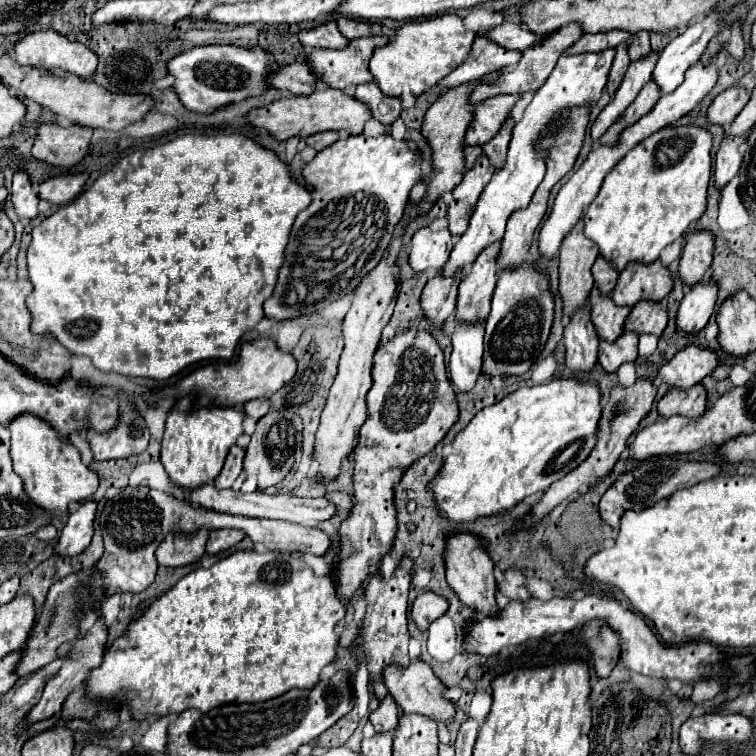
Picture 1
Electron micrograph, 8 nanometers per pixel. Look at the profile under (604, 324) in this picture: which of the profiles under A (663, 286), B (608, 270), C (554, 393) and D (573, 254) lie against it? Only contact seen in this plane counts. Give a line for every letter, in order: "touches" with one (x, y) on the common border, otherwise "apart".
A: touches (618, 303)
B: touches (601, 290)
C: apart
D: touches (589, 294)

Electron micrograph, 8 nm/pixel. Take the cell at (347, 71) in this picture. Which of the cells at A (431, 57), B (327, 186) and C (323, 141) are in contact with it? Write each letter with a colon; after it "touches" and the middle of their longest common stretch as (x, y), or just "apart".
A: touches (372, 55)
B: apart
C: apart

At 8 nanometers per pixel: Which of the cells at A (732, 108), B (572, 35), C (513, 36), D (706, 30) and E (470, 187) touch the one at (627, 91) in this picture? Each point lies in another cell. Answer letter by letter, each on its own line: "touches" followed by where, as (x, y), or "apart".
A: apart
B: apart
C: apart
D: touches (654, 67)
E: apart

